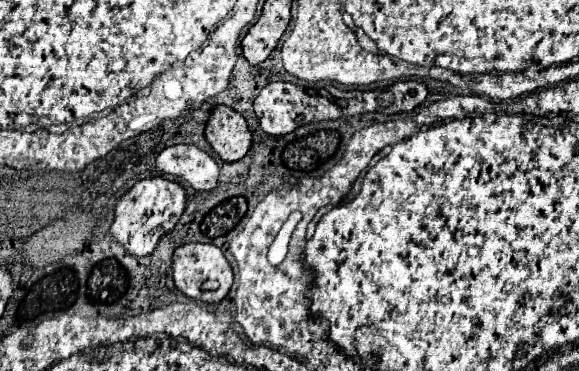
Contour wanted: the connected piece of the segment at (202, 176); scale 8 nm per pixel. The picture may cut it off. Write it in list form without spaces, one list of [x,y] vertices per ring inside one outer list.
[[[192,144],[164,148],[156,158],[156,168],[186,180],[196,192],[214,190],[220,172],[216,162],[204,150]]]

